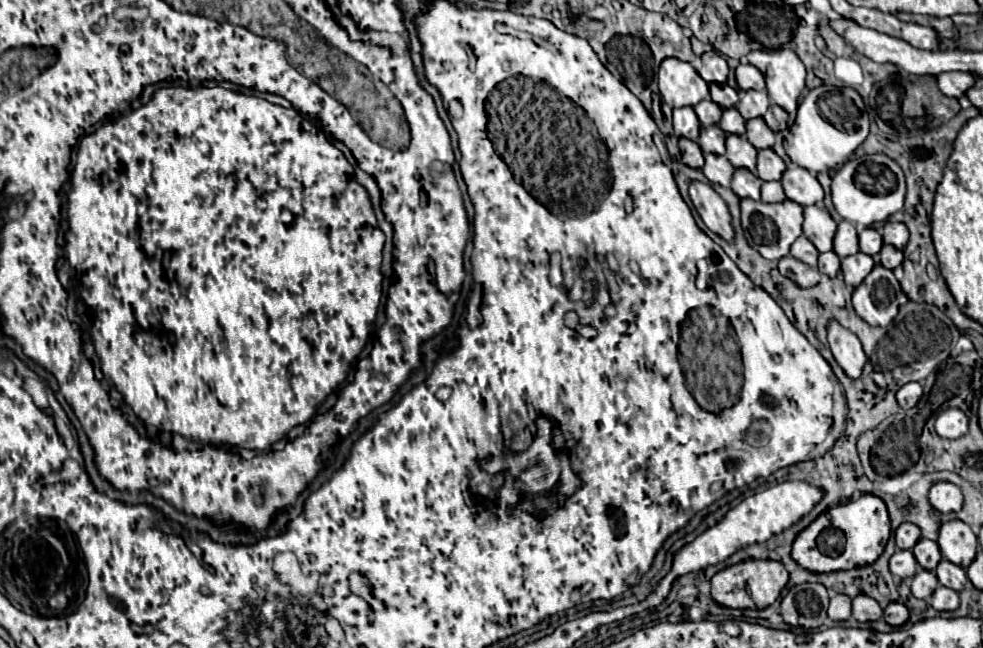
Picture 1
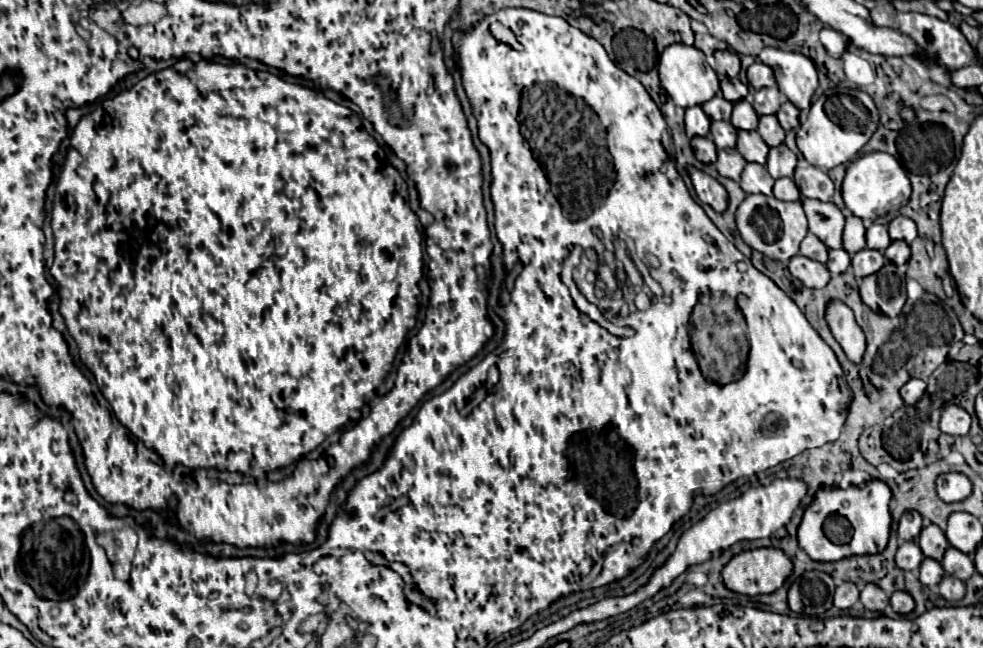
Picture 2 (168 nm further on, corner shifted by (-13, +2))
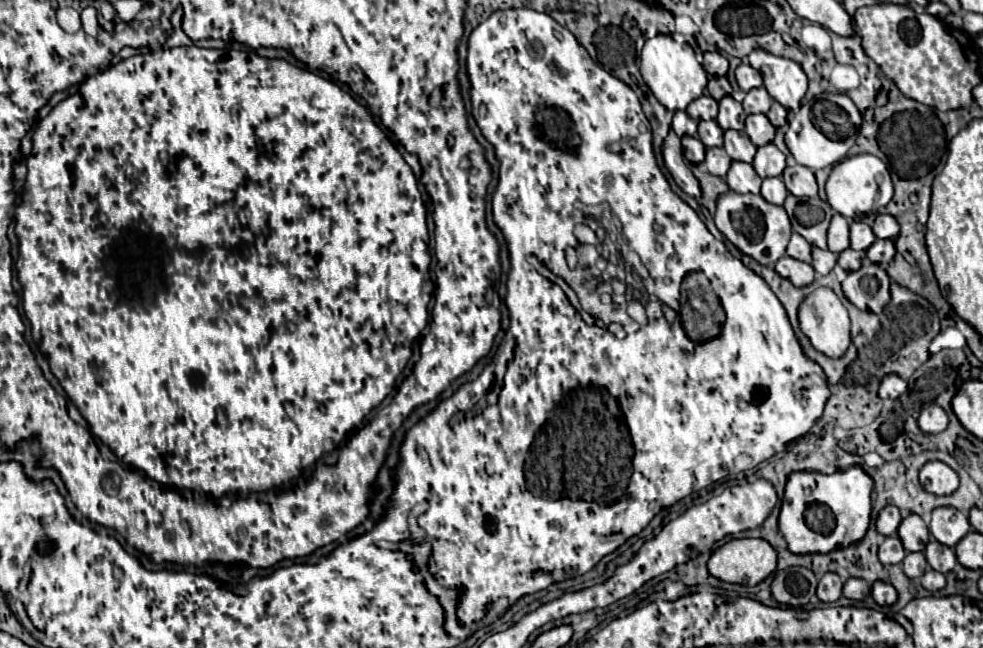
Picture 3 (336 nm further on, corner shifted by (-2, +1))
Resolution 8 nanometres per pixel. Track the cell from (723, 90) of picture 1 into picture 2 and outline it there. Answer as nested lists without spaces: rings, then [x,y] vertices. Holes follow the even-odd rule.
[[[722,77],[720,79],[720,89],[722,89],[722,95],[724,99],[736,103],[740,99],[744,99],[748,95],[748,89],[746,85],[742,85],[738,79],[728,79],[728,77]]]

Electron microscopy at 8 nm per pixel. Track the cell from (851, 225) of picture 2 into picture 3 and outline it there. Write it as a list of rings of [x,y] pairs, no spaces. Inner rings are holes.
[[[833,214],[833,220],[827,232],[827,242],[829,242],[829,250],[835,254],[849,248],[849,222],[841,214]]]

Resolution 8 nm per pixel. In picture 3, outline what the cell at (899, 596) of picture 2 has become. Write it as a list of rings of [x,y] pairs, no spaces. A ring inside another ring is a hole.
[[[877,580],[877,584],[871,586],[871,596],[879,606],[891,606],[897,600],[897,592],[889,582]]]

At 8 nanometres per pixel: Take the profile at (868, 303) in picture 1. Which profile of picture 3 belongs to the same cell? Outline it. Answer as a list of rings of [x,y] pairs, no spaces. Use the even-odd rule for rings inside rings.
[[[863,260],[857,272],[849,272],[841,282],[845,298],[859,310],[871,310],[881,314],[889,302],[889,276],[877,264]]]

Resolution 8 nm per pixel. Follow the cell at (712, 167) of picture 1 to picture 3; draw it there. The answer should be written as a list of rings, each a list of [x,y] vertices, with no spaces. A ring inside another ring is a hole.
[[[709,148],[707,150],[707,158],[705,158],[705,166],[711,174],[715,176],[721,176],[725,178],[729,166],[731,166],[731,160],[727,156],[727,152],[723,148]]]

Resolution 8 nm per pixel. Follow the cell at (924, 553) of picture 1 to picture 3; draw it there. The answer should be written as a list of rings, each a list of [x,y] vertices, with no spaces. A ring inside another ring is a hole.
[[[909,514],[901,520],[899,528],[897,528],[897,536],[903,542],[903,548],[907,552],[919,552],[927,546],[929,542],[929,530],[927,524],[923,522],[921,516],[917,514]]]

